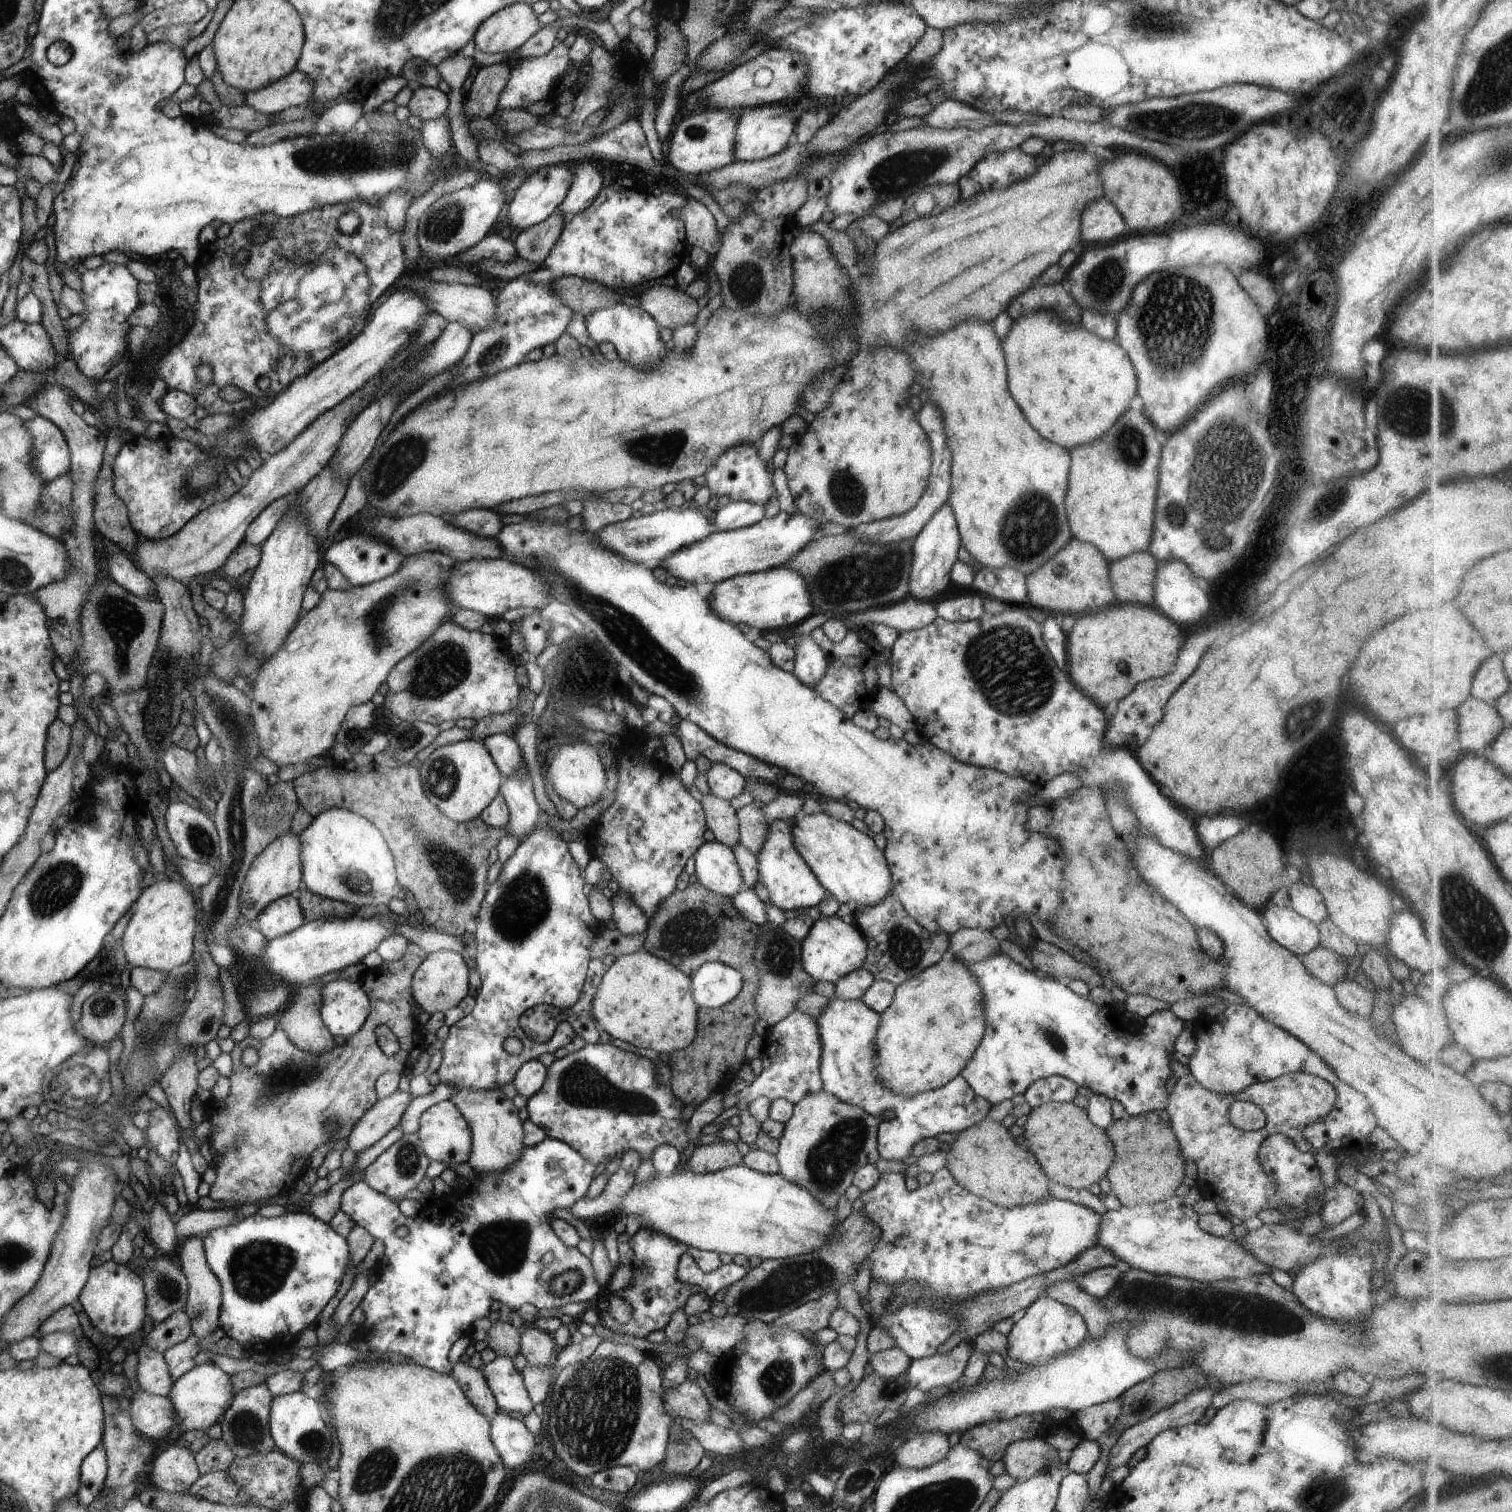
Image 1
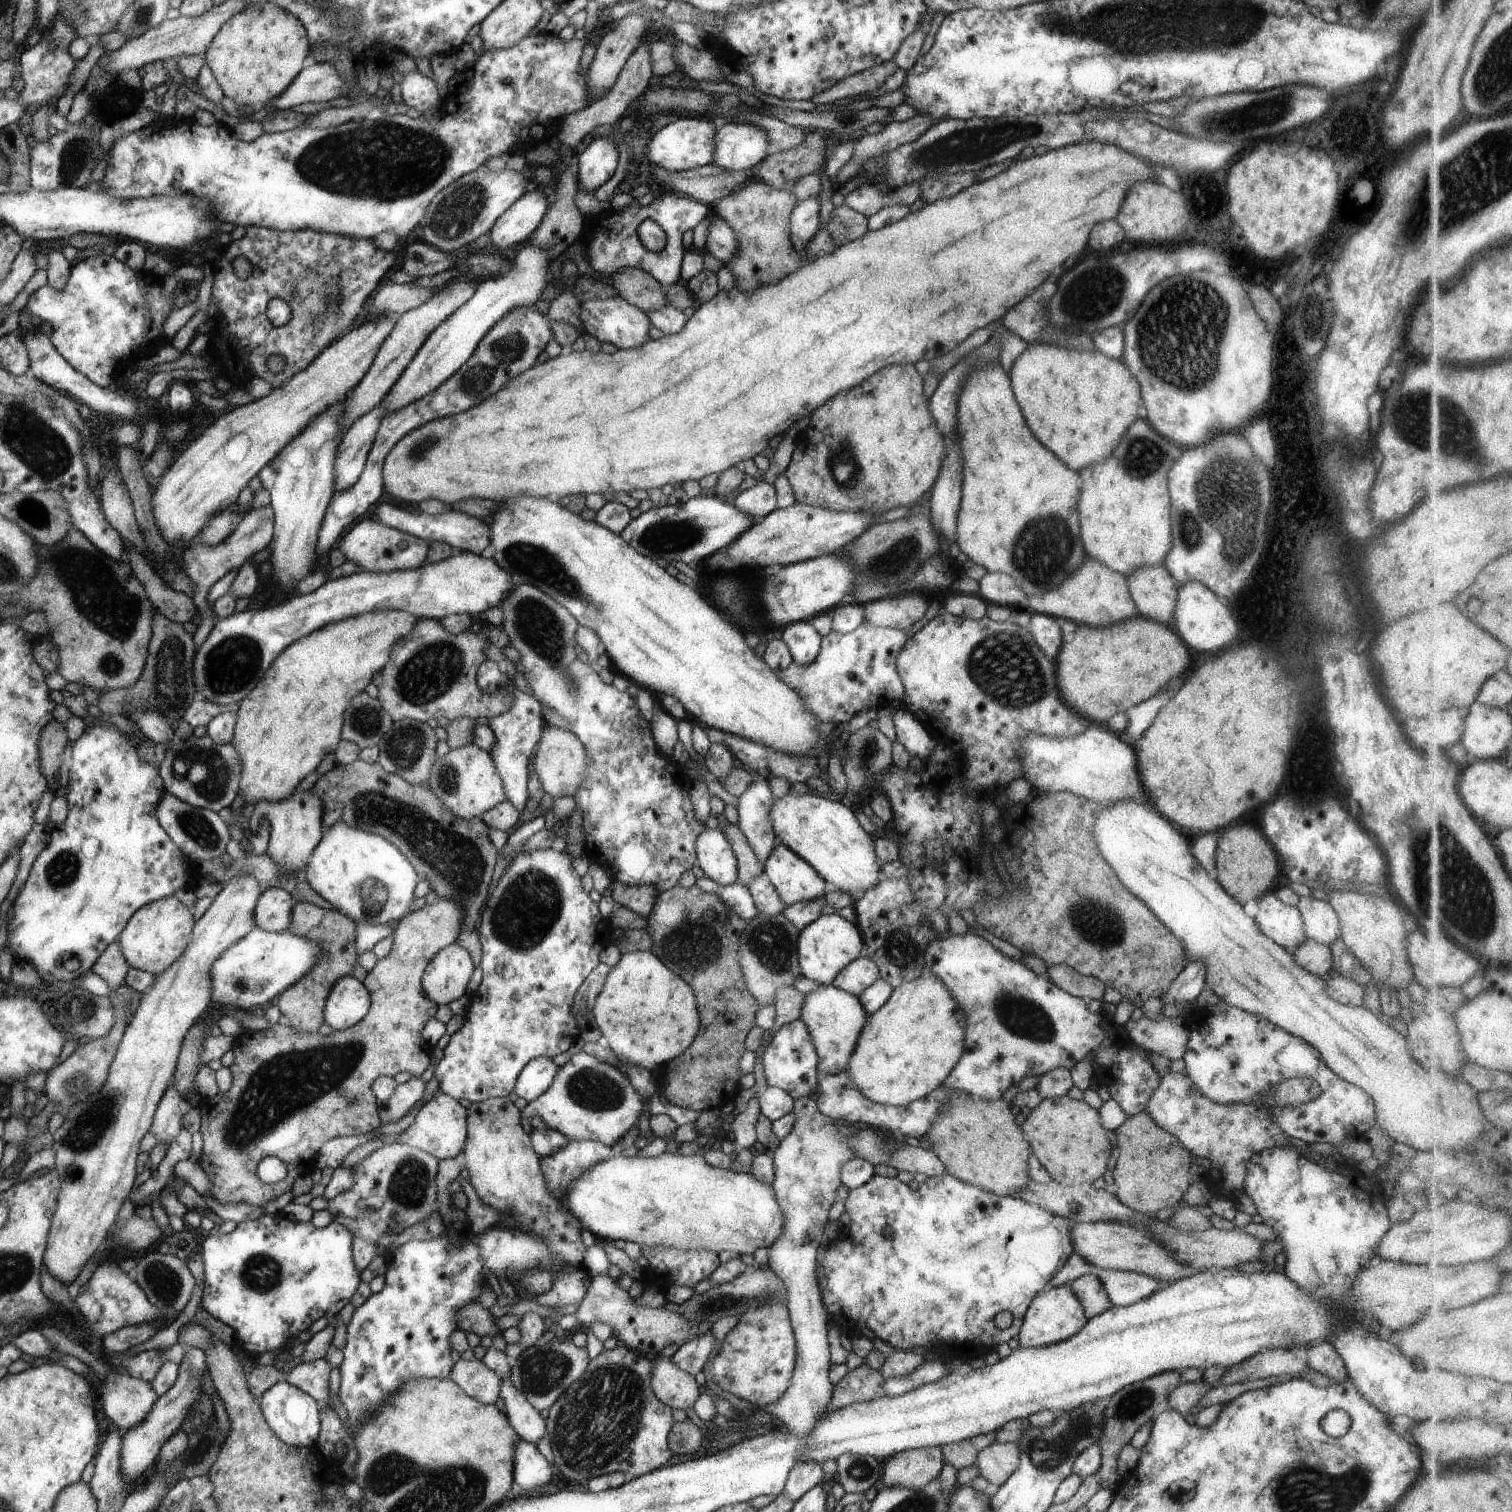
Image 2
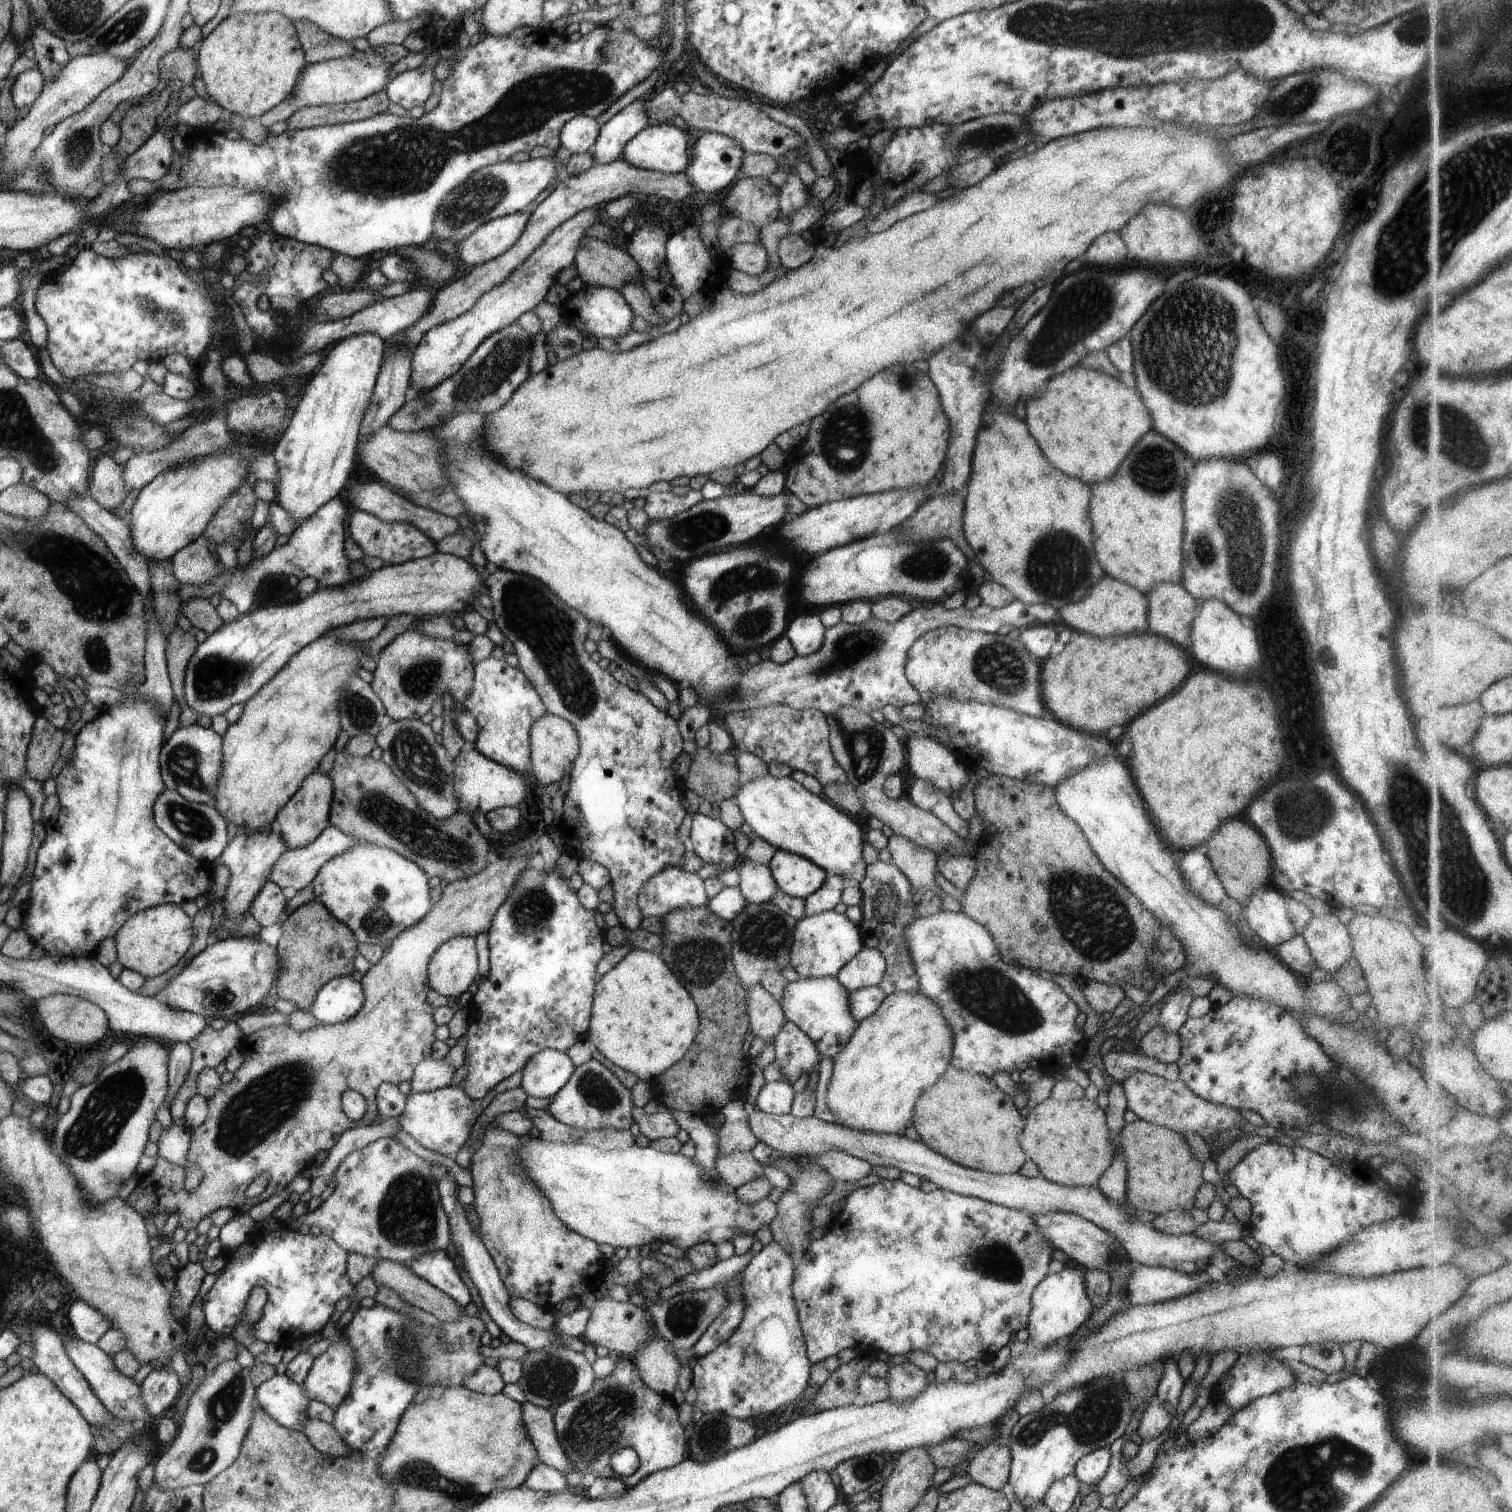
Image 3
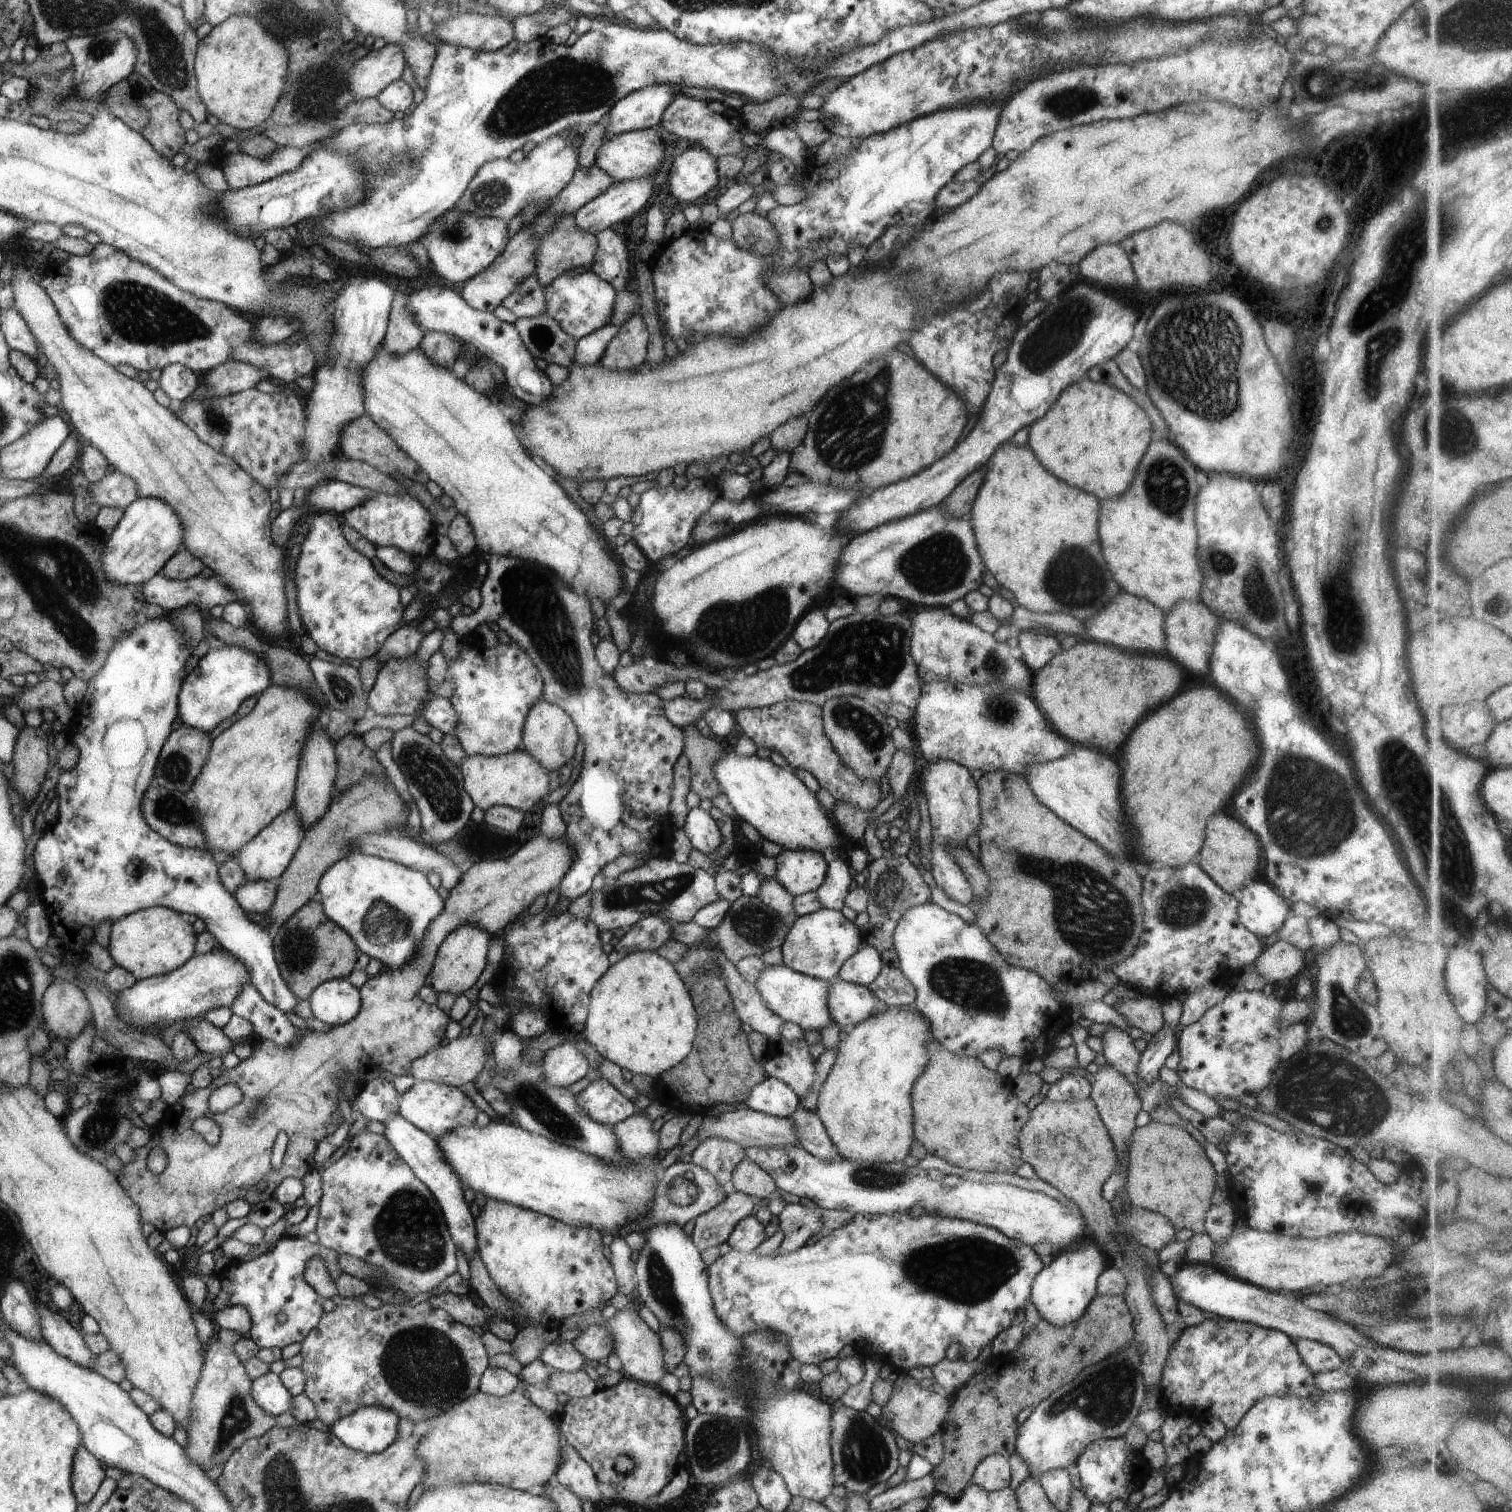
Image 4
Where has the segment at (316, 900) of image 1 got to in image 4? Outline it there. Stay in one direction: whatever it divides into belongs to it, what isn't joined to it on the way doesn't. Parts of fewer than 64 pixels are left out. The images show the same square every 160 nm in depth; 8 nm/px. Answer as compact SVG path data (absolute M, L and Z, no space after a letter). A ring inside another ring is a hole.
M310 900L298 909L279 927L273 942L282 978L298 1000L310 998L313 990L323 982L350 976L358 958L357 943L325 914L320 901Z

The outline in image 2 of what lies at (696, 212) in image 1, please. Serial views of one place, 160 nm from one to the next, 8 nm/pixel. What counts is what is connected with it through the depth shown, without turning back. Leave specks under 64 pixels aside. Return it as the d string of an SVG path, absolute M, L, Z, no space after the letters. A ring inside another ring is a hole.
M710 209L707 217L712 218L712 224L708 228L708 240L705 249L718 261L728 263L738 250L736 235L728 223L722 220L714 210Z

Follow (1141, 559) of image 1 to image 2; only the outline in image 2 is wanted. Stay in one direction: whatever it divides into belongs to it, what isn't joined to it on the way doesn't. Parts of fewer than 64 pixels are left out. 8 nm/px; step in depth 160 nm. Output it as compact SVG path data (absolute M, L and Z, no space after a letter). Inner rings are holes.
M1142 566L1126 577L1139 614L1171 626L1178 602L1179 582L1162 566Z

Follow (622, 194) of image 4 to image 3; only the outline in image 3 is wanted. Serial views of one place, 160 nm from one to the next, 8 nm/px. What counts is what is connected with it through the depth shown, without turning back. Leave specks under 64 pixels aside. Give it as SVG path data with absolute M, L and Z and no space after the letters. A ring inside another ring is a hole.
M584 209L565 220L512 271L507 279L504 279L504 282L494 285L482 294L470 310L428 330L411 354L410 391L417 395L436 388L462 369L465 362L491 334L505 329L517 321L524 312L534 310L546 301L554 279L564 268L575 264L576 250L580 239L585 236L584 230L595 223L595 220L596 212L591 209Z

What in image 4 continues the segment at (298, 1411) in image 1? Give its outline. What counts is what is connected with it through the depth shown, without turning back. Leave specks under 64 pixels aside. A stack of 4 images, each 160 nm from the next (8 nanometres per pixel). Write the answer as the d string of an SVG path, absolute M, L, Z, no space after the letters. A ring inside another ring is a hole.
M268 1371L251 1386L252 1398L269 1415L283 1415L292 1408L294 1394L288 1390L279 1374Z

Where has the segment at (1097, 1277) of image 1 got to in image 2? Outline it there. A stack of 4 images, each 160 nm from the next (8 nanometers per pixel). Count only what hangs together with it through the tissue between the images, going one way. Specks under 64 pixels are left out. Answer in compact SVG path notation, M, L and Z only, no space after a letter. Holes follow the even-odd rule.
M1106 1270L1097 1271L1098 1278L1108 1294L1108 1299L1113 1306L1129 1306L1130 1304L1148 1298L1163 1285L1160 1280L1129 1271Z

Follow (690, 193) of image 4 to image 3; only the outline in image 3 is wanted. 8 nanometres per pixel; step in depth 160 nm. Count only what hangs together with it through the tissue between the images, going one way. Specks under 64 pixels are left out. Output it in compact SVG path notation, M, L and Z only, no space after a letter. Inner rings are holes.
M707 132L698 134L696 142L690 153L690 166L685 170L690 177L694 188L704 194L718 192L724 190L726 186L730 186L743 165L743 157L745 150L728 135L717 132Z

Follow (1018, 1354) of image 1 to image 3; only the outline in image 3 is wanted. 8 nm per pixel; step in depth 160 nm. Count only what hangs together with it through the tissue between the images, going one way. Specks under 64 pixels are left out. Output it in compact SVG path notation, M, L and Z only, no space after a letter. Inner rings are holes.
M1070 1263L1061 1272L1046 1275L1034 1289L1025 1328L1029 1332L1029 1340L1037 1347L1047 1347L1056 1341L1072 1337L1096 1310L1088 1298L1083 1277L1076 1276L1073 1269L1074 1264Z

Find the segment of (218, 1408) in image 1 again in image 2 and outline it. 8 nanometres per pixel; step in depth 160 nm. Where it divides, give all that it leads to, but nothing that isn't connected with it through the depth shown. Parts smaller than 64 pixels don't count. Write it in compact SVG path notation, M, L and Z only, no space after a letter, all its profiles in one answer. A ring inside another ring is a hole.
M187 1345L184 1346L184 1349L184 1360L179 1365L179 1376L176 1384L164 1396L157 1398L157 1403L153 1406L153 1410L150 1410L149 1417L144 1418L138 1426L130 1428L123 1434L120 1448L120 1470L122 1470L124 1482L128 1484L128 1494L135 1490L141 1482L139 1480L150 1474L152 1468L156 1465L162 1446L174 1434L178 1433L180 1426L184 1424L184 1418L188 1416L190 1408L194 1406L194 1402L200 1396L202 1378L206 1374L208 1360L203 1350Z

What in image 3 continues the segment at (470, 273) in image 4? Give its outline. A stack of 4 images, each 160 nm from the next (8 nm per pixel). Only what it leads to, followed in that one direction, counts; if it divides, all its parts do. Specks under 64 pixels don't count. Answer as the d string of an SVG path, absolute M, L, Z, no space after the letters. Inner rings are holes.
M521 210L503 217L492 219L476 229L458 246L456 262L478 266L500 257L512 248L524 234L531 213ZM459 259L462 261L460 262Z

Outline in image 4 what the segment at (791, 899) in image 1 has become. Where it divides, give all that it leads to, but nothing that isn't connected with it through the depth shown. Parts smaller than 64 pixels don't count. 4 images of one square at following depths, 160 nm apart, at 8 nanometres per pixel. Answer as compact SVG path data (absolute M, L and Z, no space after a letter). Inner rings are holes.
M784 849L775 856L774 878L794 897L815 892L824 882L828 857L809 850Z

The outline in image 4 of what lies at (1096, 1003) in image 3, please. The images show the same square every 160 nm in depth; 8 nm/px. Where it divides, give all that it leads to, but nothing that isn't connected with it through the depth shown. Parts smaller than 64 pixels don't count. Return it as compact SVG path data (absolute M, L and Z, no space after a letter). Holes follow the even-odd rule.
M1151 998L1120 999L1112 1005L1128 1021L1130 1027L1140 1028L1142 1032L1154 1034L1162 1028L1162 1004Z

